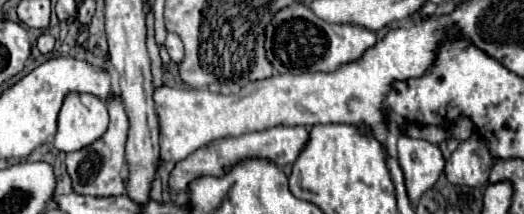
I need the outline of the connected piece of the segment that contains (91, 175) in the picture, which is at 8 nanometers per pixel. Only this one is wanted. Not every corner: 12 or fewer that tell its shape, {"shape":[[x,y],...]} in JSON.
{"shape":[[119,94],[109,128],[67,154],[77,194],[119,196],[129,120]]}

